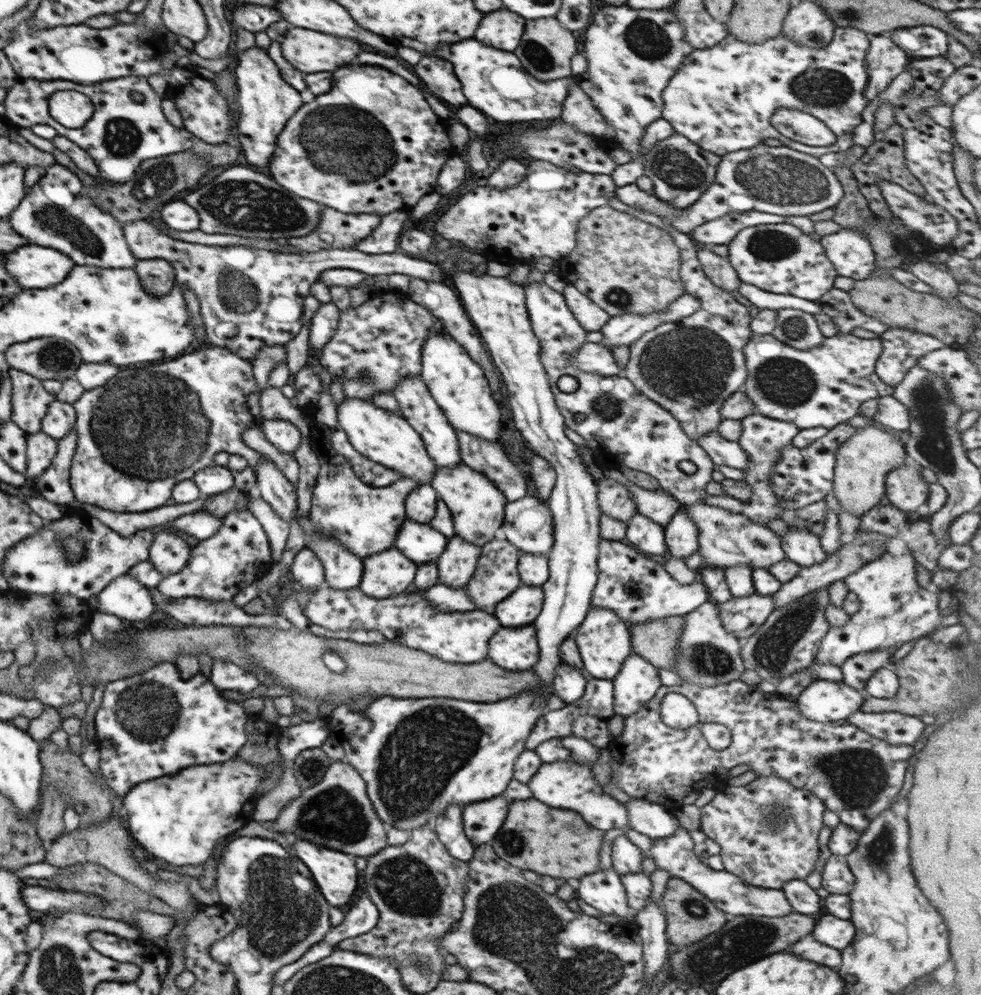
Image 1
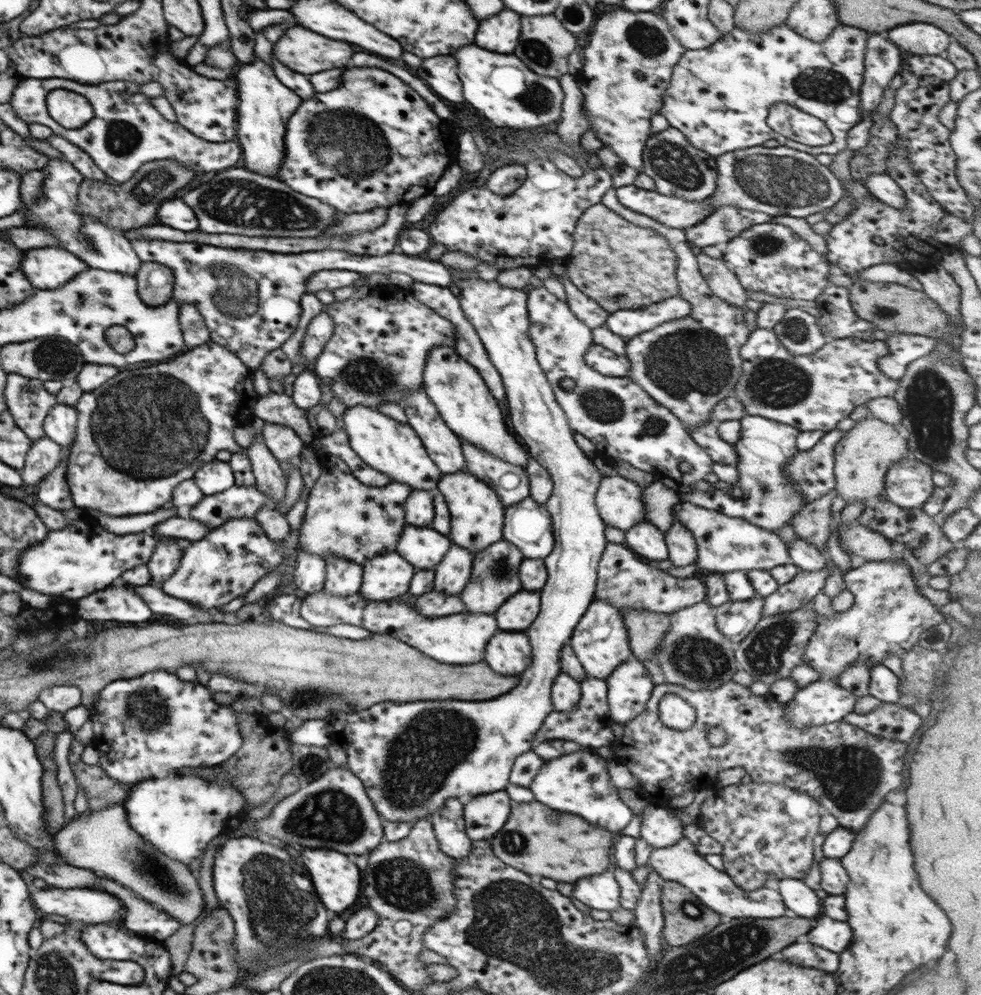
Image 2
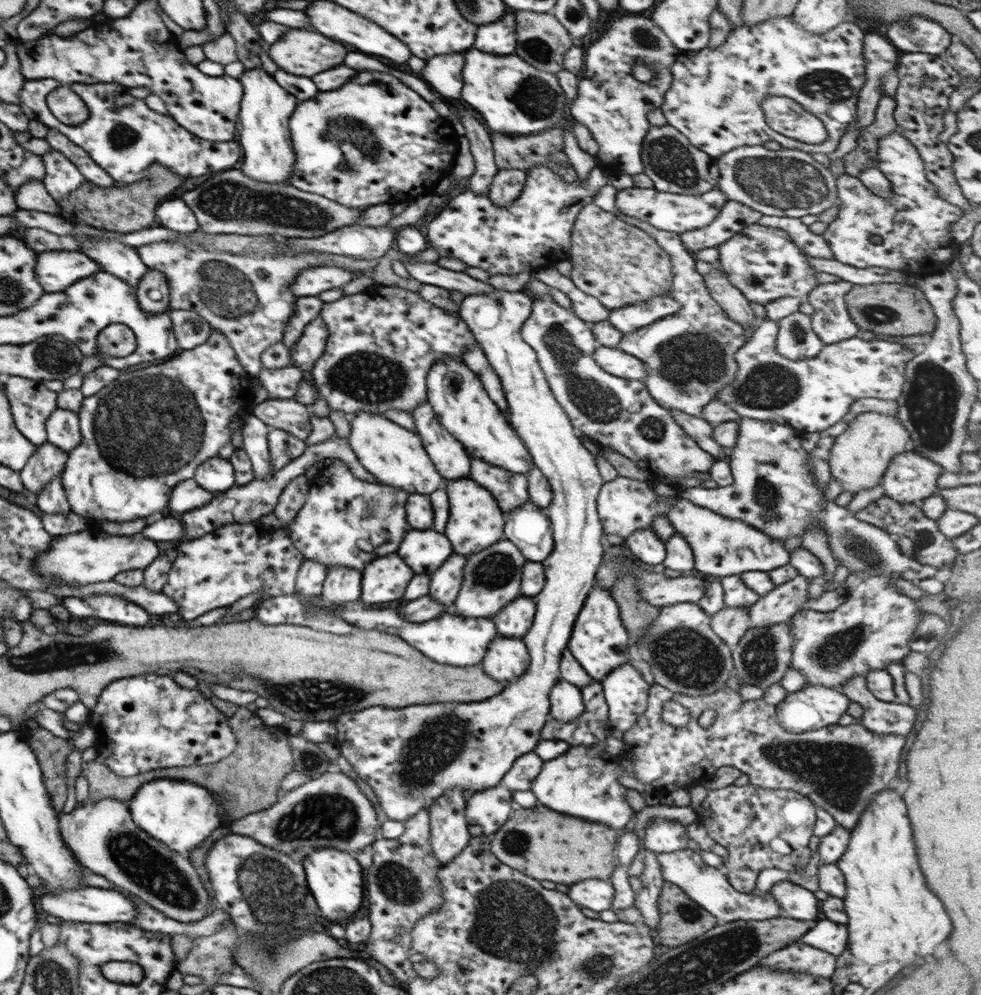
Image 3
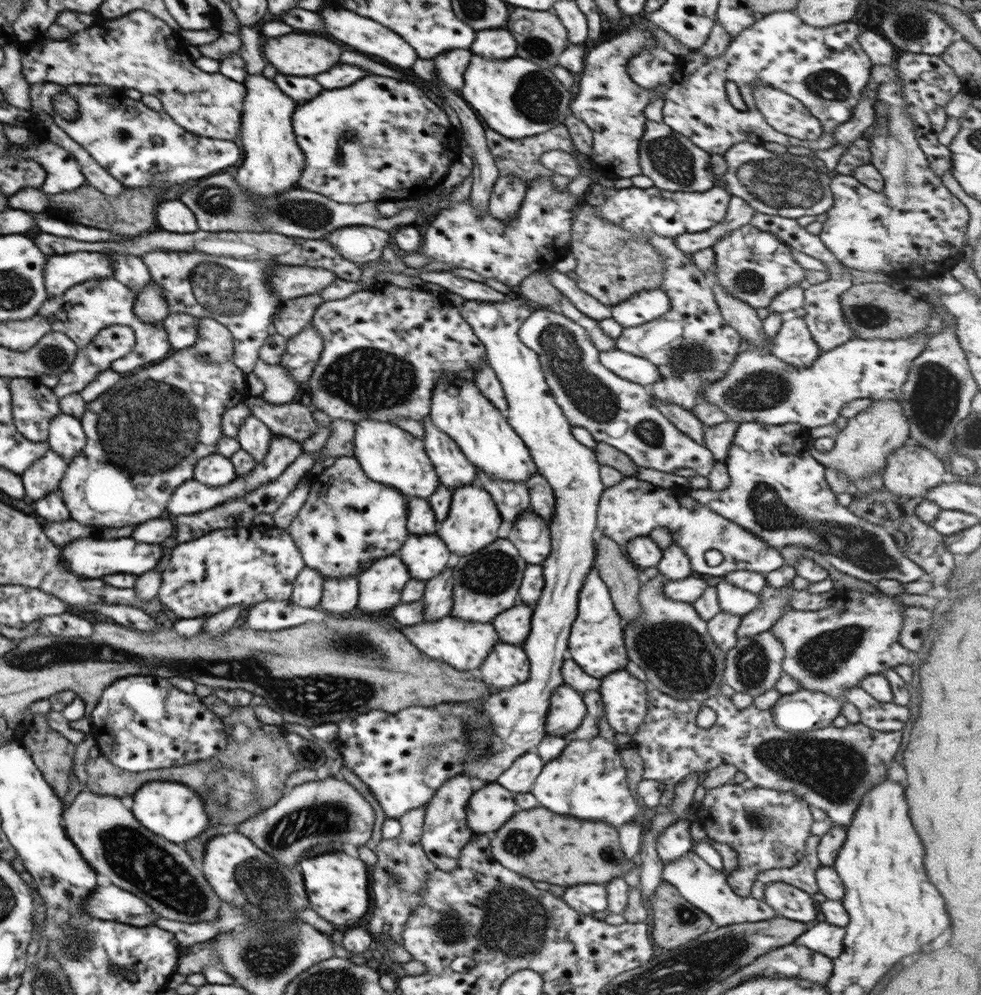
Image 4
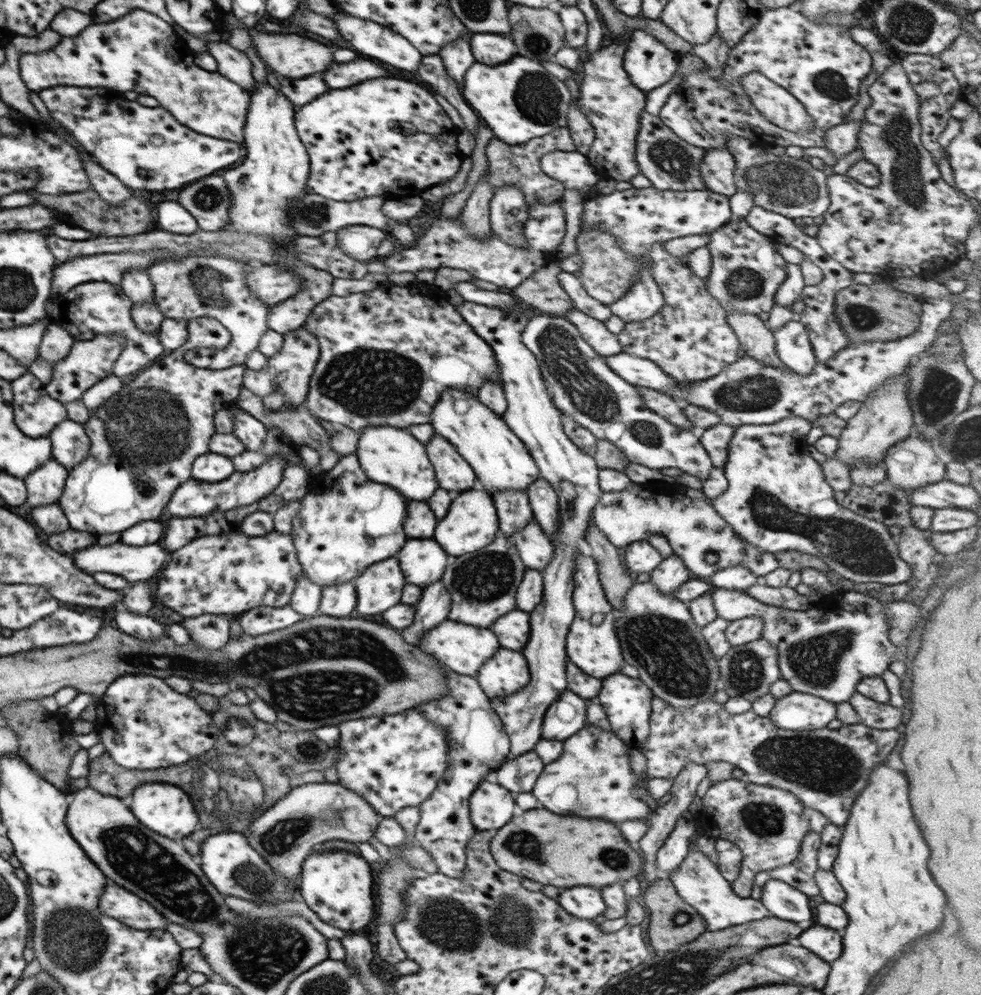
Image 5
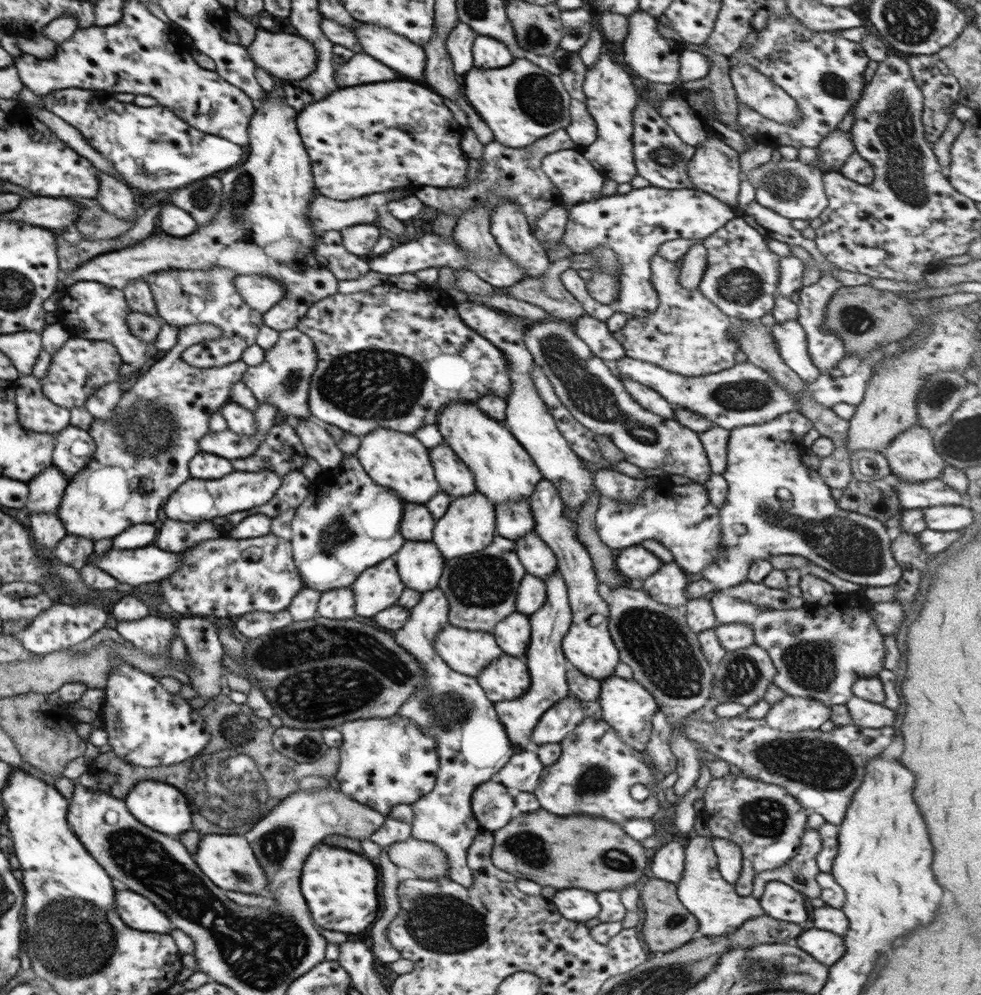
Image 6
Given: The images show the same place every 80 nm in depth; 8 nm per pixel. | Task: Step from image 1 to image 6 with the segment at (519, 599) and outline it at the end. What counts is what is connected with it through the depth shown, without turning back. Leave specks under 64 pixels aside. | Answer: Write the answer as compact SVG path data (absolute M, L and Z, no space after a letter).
M514 611L497 622L491 633L502 653L523 657L530 637L528 617Z

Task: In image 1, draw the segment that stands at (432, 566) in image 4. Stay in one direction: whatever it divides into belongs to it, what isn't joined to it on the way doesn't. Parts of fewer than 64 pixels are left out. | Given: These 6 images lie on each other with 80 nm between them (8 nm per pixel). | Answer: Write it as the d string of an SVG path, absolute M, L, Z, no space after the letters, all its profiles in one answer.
M406 518L400 524L395 544L392 546L416 566L436 562L445 549L447 538L429 526L429 524L417 524Z

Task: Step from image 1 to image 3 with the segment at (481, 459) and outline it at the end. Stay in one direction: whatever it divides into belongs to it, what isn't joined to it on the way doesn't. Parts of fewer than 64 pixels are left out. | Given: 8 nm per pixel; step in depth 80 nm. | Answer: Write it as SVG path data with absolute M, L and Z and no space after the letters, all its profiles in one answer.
M468 457L470 460L468 477L491 493L501 512L511 512L528 501L526 475L512 475L502 468L491 466L488 462Z

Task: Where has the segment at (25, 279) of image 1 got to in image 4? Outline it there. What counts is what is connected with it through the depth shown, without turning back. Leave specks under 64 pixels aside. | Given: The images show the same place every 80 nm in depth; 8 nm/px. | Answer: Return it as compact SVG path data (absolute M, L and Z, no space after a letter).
M71 252L46 256L44 287L48 296L60 296L72 286L93 278L111 278L114 268L105 253Z

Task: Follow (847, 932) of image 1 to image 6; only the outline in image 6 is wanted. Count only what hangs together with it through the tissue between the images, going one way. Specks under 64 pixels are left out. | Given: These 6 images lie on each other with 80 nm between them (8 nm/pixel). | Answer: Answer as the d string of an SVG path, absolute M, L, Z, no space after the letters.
M809 928L802 931L794 939L797 948L801 948L803 952L807 952L809 956L813 956L817 962L831 966L835 964L845 948L843 948L843 940L831 932L825 932L819 928Z

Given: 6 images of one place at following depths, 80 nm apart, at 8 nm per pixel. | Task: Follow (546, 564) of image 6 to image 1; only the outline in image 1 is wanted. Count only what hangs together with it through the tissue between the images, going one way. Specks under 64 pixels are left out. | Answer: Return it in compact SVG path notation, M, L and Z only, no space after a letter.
M525 495L519 500L507 502L501 530L505 540L520 552L546 555L553 544L552 516L541 501Z

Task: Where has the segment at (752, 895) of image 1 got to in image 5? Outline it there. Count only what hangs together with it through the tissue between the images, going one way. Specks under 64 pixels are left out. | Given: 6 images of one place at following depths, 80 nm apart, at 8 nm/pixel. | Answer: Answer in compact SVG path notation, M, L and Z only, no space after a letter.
M694 842L689 846L688 853L681 864L673 872L667 874L667 879L672 882L679 898L694 908L704 920L705 931L723 930L729 926L769 916L769 912L759 904L759 900L737 896L730 883L720 875L716 864L697 850Z

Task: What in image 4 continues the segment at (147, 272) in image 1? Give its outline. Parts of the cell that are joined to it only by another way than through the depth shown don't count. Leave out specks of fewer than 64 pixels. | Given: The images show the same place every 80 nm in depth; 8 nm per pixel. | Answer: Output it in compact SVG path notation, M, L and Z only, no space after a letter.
M150 280L148 286L136 295L132 304L132 311L141 322L147 324L160 322L168 315L160 288L152 280Z

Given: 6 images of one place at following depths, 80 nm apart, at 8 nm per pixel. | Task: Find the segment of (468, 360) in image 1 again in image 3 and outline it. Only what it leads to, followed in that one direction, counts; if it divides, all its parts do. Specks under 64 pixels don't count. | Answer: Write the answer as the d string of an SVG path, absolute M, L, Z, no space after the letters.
M445 356L433 363L426 376L426 402L434 410L437 422L461 443L468 456L502 468L512 475L525 475L534 467L528 450L506 421L507 418L487 396L480 379L461 360Z

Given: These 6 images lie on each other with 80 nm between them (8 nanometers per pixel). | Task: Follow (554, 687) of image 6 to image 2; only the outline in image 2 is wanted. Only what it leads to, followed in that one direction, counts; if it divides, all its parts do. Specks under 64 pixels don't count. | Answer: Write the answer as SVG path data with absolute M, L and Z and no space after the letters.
M460 280L458 301L464 317L477 333L489 362L499 373L507 401L509 420L517 436L523 440L526 450L548 473L552 491L543 504L551 518L554 545L551 553L543 559L546 569L545 585L539 591L539 613L533 623L524 631L531 647L531 662L518 675L519 684L503 696L479 701L443 700L443 702L380 702L369 708L353 712L336 712L329 719L331 742L341 746L345 752L345 767L365 787L366 795L373 803L378 815L387 821L415 824L420 818L433 814L445 799L454 798L465 802L474 796L501 790L507 782L507 774L513 760L534 745L534 736L543 719L552 711L550 689L554 678L560 673L560 650L567 643L577 622L594 598L597 582L596 569L603 553L605 525L598 515L594 496L598 489L599 471L573 440L573 430L567 424L564 412L557 404L545 373L541 370L535 355L535 347L529 340L526 289L505 288L494 280Z

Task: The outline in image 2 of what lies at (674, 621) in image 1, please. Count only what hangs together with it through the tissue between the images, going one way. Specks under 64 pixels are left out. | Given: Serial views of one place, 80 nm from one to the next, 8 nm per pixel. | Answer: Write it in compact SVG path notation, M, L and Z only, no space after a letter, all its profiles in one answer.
M623 610L622 622L628 634L628 645L633 655L641 660L652 660L663 633L669 628L670 616L649 610Z

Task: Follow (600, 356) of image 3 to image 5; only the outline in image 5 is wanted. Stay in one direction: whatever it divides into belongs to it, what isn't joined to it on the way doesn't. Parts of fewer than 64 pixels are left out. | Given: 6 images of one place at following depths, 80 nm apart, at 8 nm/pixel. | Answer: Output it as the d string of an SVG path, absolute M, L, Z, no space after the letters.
M951 297L929 299L929 302L921 304L921 320L918 322L918 327L911 334L891 341L875 340L848 344L845 348L841 348L841 351L837 352L837 354L833 355L829 361L817 362L812 372L803 375L792 372L790 368L771 368L768 364L763 364L762 362L755 361L751 356L744 355L715 376L695 383L678 383L675 379L666 375L656 364L646 359L627 355L623 352L602 358L613 374L625 380L625 382L670 395L674 401L679 402L681 405L692 404L693 406L704 408L716 414L719 423L730 427L737 427L742 424L773 424L789 417L801 417L814 424L819 415L833 414L835 408L841 403L862 402L866 399L869 392L875 391L887 379L900 375L909 364L909 361L912 361L912 358L921 355L927 350L927 347L937 335L936 330L939 326L944 325L944 321L950 316L949 312L954 308L954 305L955 303L952 302Z

